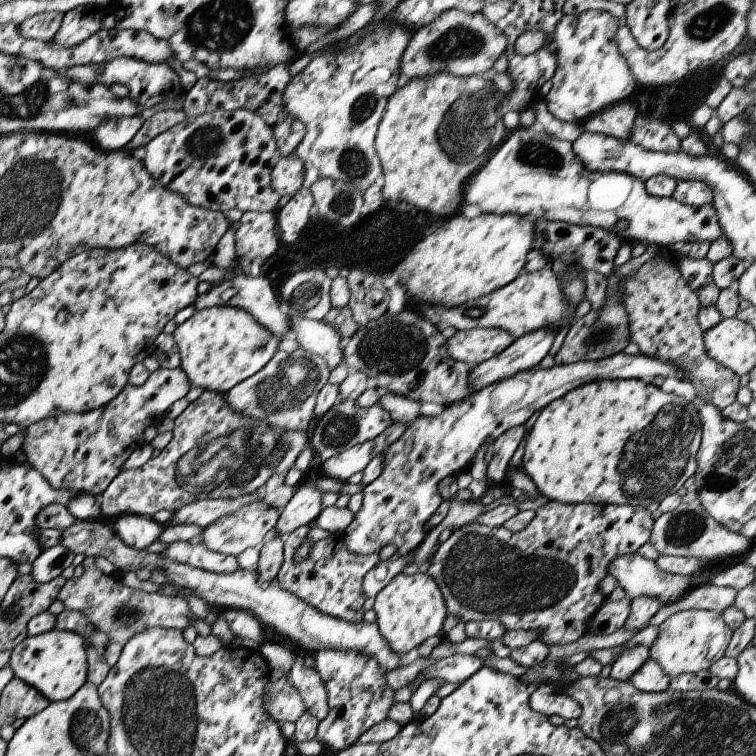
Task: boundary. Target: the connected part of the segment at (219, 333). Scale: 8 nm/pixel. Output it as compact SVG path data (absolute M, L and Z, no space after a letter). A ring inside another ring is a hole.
M231 306L194 311L184 324L177 325L172 335L180 353L180 368L186 373L191 386L223 393L262 370L278 351L281 341L248 312Z

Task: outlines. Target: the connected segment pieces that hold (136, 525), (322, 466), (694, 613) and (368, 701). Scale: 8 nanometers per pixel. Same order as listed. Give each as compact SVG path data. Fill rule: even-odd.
M122 514L114 522L115 533L124 544L136 550L145 550L155 541L159 540L165 526L153 518L136 516L136 514Z
M374 441L357 444L344 452L331 456L323 463L316 463L322 476L346 483L356 472L362 472L372 458Z
M684 610L676 612L660 624L658 636L649 648L649 658L660 665L660 668L671 678L679 677L683 674L692 674L701 670L709 670L719 658L724 656L724 652L730 643L733 630L724 622L721 614L716 611L707 610Z
M320 650L314 654L314 670L324 680L328 692L328 716L319 722L316 739L328 750L339 752L354 745L358 738L382 722L388 716L390 706L395 703L393 687L388 686L384 671L376 658L360 654L356 650Z

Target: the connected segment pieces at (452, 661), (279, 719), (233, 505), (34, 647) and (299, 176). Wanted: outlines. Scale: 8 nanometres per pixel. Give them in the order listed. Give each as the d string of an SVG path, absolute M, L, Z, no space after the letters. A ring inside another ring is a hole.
M455 654L448 658L443 658L424 668L418 678L408 686L414 692L422 682L430 678L440 678L445 682L461 684L468 680L470 676L476 674L484 666L483 658L475 655Z
M286 675L276 680L271 678L264 694L264 708L268 716L277 723L298 722L298 718L306 712L306 706L298 690L290 684Z
M256 490L251 494L231 499L200 499L196 502L182 506L174 512L172 518L165 526L176 526L180 524L194 524L207 528L216 519L222 518L224 514L232 514L240 510L240 506L246 506L250 502L256 502L262 497L262 491Z
M51 630L36 636L27 636L11 650L10 668L14 677L33 686L49 701L70 698L87 681L87 654L84 637L72 631Z
M295 153L290 156L281 156L271 172L272 188L280 196L294 196L302 187L304 180L304 165Z

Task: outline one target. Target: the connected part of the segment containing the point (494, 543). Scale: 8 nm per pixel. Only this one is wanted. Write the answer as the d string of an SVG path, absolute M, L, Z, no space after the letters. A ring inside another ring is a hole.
M549 500L546 506L538 508L536 516L519 532L512 532L503 525L498 528L492 528L486 526L486 524L480 524L480 522L475 521L453 530L451 536L445 542L440 543L440 547L434 553L427 573L428 576L434 578L434 582L438 584L438 588L440 588L440 592L443 594L448 616L456 616L460 618L462 622L483 620L498 621L505 626L507 631L534 630L534 632L541 633L540 640L546 645L566 646L567 644L576 642L576 640L580 640L580 637L587 633L588 622L592 620L592 616L596 614L597 610L600 610L600 607L607 599L607 596L602 593L599 584L608 576L608 566L612 566L612 562L614 562L616 558L620 558L620 556L628 556L628 554L636 553L640 546L644 546L646 542L650 541L654 522L655 520L652 519L651 513L643 506L601 505L592 503L562 504L561 502Z

